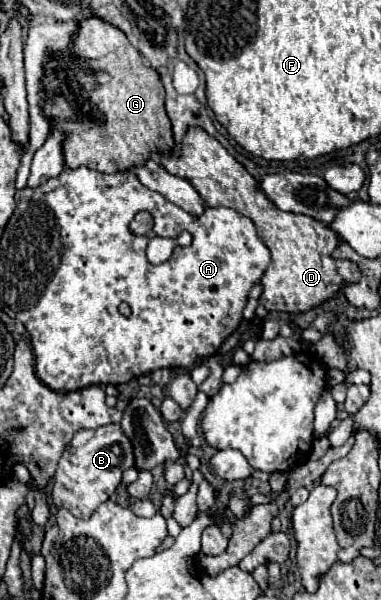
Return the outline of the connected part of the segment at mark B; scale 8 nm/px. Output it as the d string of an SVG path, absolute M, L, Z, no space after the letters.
M107 424L97 430L79 430L65 456L61 456L57 472L53 476L51 502L57 508L67 508L73 516L87 520L99 504L109 500L121 482L121 474L135 462L129 438L119 424Z

